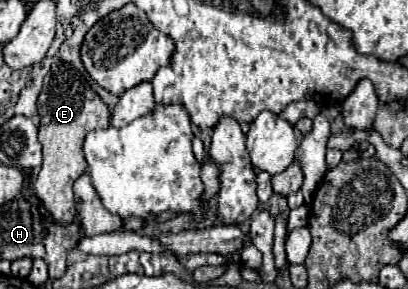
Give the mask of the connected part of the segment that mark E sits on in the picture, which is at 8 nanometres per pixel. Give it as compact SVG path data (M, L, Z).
M55 64L45 76L37 110L41 116L39 142L43 146L43 166L33 184L33 190L57 222L69 224L75 218L73 182L87 170L87 162L81 150L83 138L95 128L109 126L109 106L99 98L99 94L89 86L75 66Z

